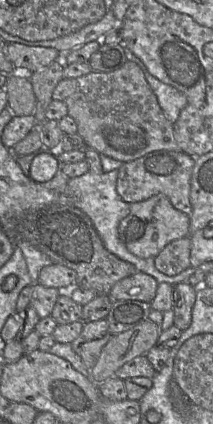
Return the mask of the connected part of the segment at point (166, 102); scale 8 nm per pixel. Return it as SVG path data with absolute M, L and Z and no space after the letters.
M122 42L121 45L124 48L127 59L136 63L142 69L145 78L155 93L158 103L166 118L170 122L175 123L180 112L188 103L186 96L176 88L165 84L152 76L145 64L124 44L124 42Z

